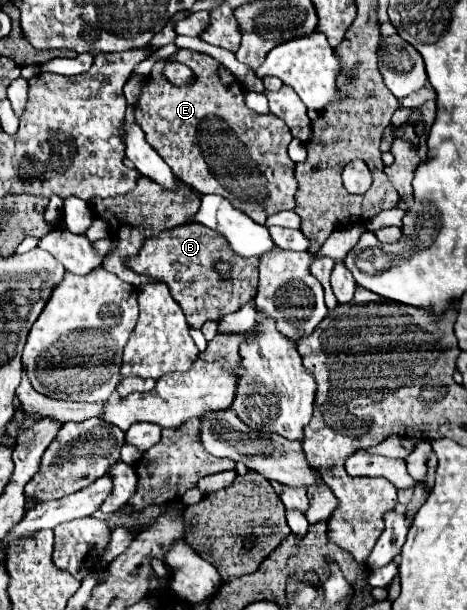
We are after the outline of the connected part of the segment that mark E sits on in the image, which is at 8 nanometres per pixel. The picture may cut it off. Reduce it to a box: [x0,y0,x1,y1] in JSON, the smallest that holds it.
[135,49,295,225]

